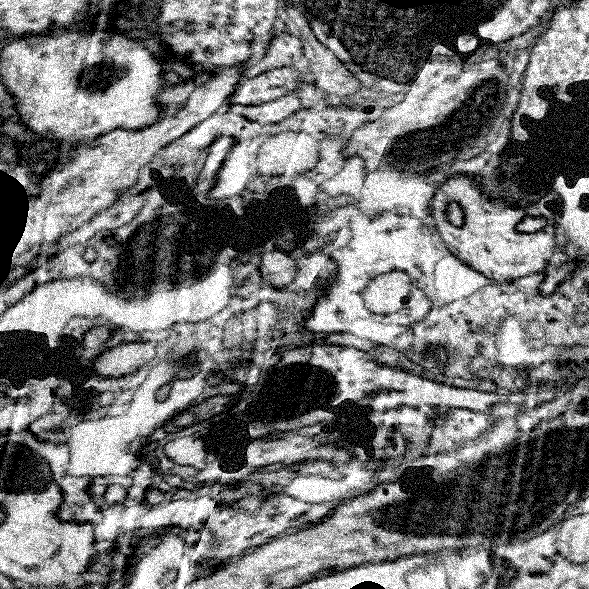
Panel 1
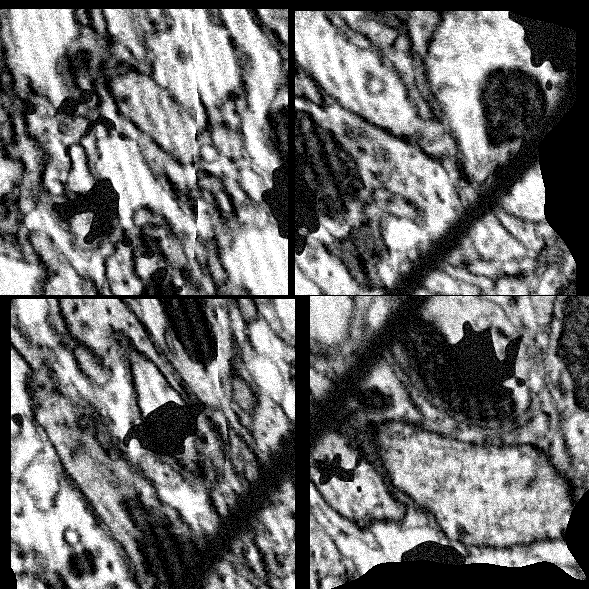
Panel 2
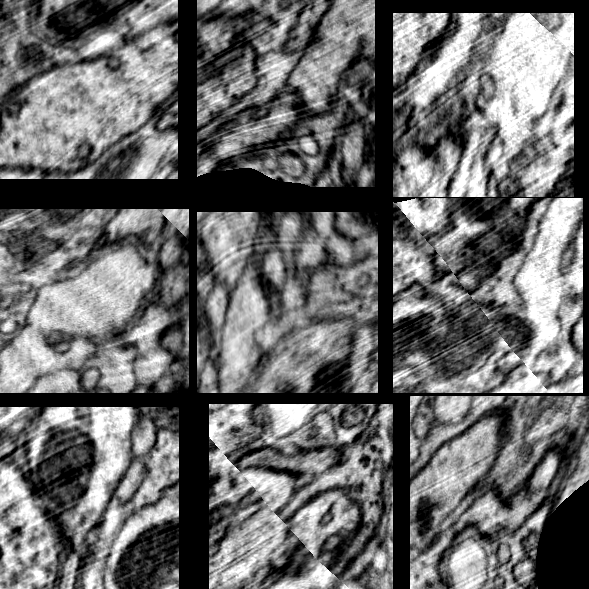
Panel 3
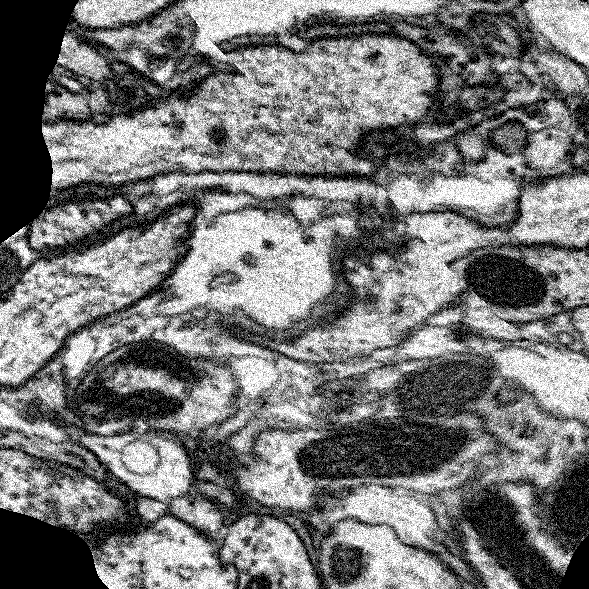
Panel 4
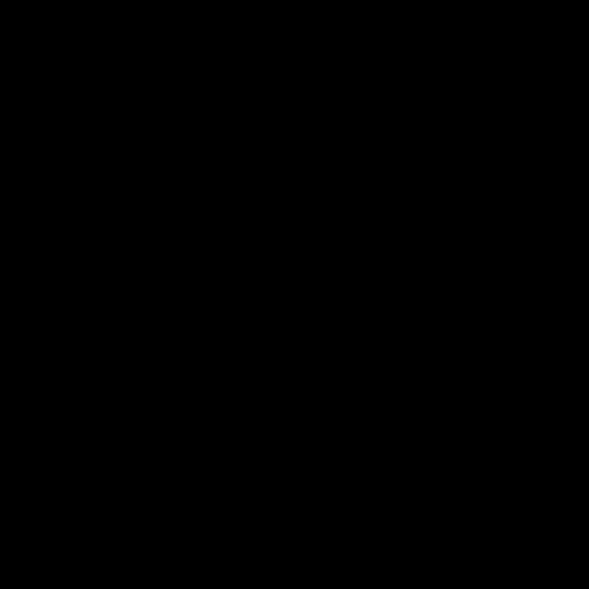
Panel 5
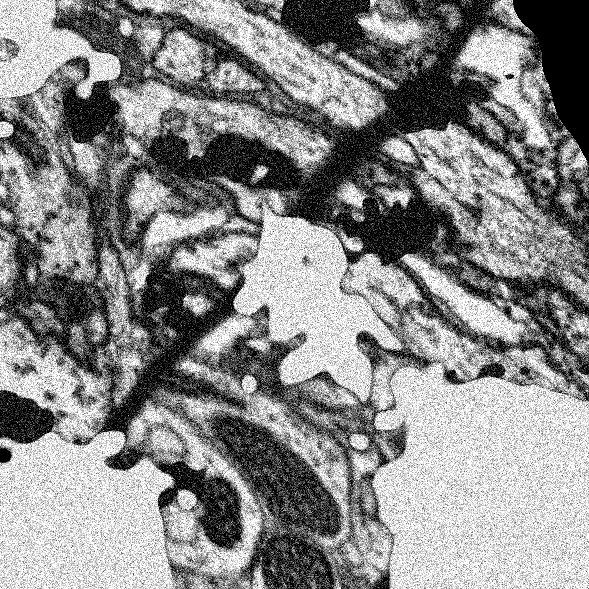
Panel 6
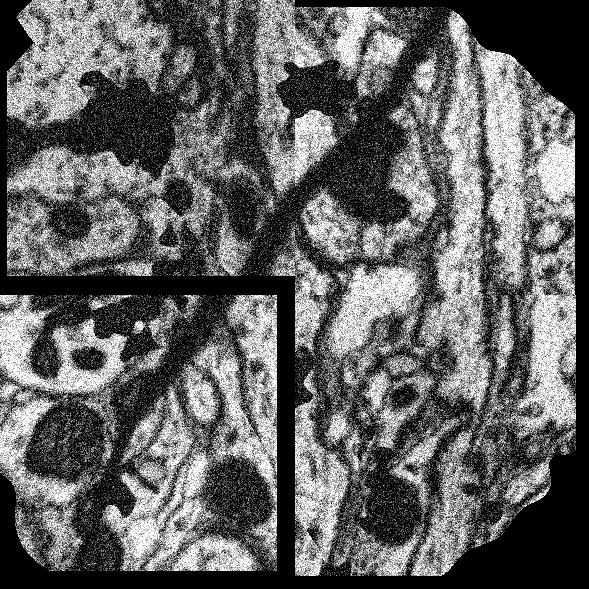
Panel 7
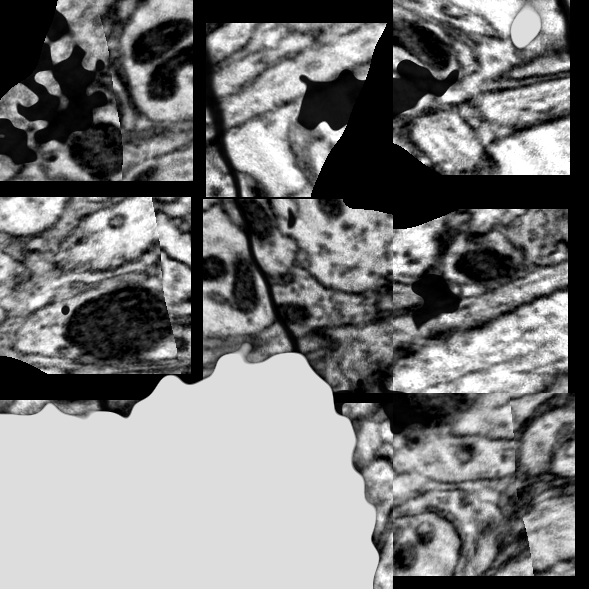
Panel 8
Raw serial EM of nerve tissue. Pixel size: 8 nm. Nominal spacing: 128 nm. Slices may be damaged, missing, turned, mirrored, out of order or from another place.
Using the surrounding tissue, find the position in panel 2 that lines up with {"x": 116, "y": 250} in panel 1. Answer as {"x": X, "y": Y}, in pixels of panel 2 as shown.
{"x": 318, "y": 123}

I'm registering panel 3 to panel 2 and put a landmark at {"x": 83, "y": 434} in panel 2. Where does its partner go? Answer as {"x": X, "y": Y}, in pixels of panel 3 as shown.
{"x": 499, "y": 17}

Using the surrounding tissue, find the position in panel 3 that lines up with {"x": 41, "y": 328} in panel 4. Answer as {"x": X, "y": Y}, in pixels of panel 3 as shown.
{"x": 103, "y": 91}

